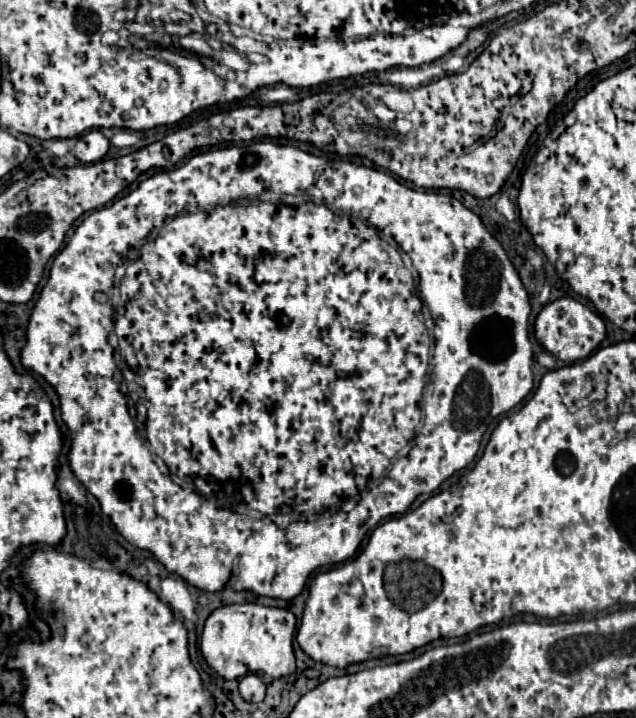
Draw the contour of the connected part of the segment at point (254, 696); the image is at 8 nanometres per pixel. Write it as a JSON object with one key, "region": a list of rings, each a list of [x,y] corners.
{"region":[[[246,674],[240,680],[240,694],[248,702],[262,702],[266,696],[266,684],[260,680],[258,674]]]}

